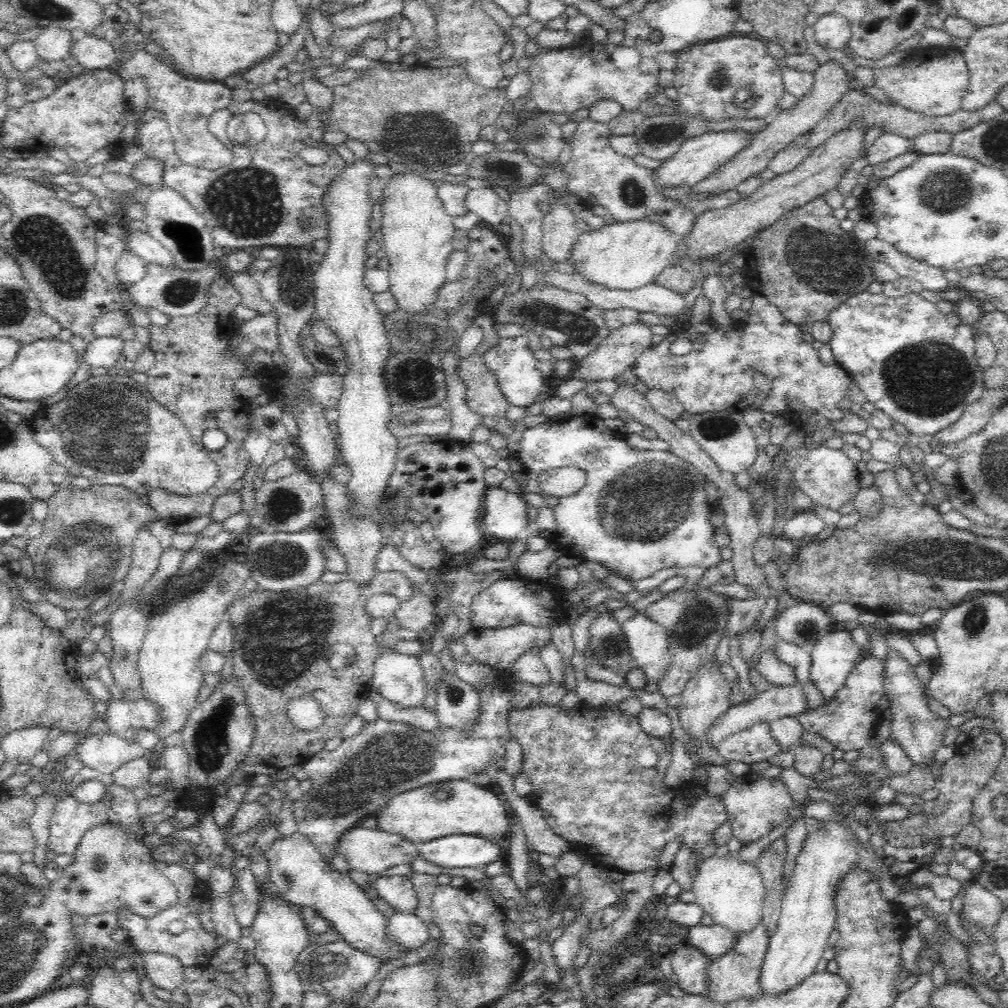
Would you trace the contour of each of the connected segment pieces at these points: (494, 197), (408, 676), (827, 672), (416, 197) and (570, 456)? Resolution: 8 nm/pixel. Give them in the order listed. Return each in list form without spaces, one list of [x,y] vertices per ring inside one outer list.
[[[494,188],[472,190],[466,198],[466,206],[469,212],[478,216],[480,221],[492,226],[502,227],[504,217],[509,215],[507,202],[500,198]]]
[[[378,638],[371,690],[400,706],[422,706],[426,682],[419,658],[402,655],[394,647],[382,647]]]
[[[850,631],[832,632],[810,647],[812,682],[827,699],[844,687],[848,676],[862,662],[865,653],[854,642]]]
[[[420,173],[394,174],[384,180],[386,188],[381,200],[381,234],[384,238],[381,255],[390,263],[390,288],[395,296],[397,308],[408,312],[433,312],[432,304],[438,288],[445,282],[448,256],[451,254],[454,234],[453,218],[448,215],[444,203],[438,197],[439,183],[423,178]]]
[[[588,414],[583,417],[575,416],[571,421],[566,419],[557,419],[550,420],[546,423],[543,422],[535,426],[526,427],[520,440],[519,449],[514,453],[514,455],[518,460],[520,460],[522,470],[528,477],[527,485],[525,486],[527,492],[541,494],[538,478],[541,475],[541,472],[544,472],[545,470],[576,467],[580,468],[580,470],[584,470],[587,474],[587,481],[584,488],[572,496],[567,496],[566,498],[554,498],[552,496],[542,495],[544,504],[554,510],[556,526],[553,531],[552,540],[561,554],[582,558],[584,562],[588,561],[602,564],[608,570],[609,574],[613,573],[616,576],[626,579],[628,582],[650,578],[651,576],[654,576],[656,572],[664,570],[664,568],[686,568],[689,566],[695,566],[706,570],[720,564],[720,561],[723,560],[720,556],[721,549],[719,549],[713,541],[714,530],[716,527],[713,523],[713,518],[717,515],[717,512],[710,504],[708,504],[708,499],[706,498],[707,494],[704,490],[704,484],[706,484],[707,478],[700,474],[698,469],[694,468],[694,466],[689,462],[678,458],[669,450],[644,450],[630,447],[625,440],[613,436],[611,430],[605,427],[604,423],[602,423],[602,419],[598,418],[594,414]]]

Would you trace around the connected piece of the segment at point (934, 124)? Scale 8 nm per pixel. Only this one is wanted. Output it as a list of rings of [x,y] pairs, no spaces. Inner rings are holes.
[[[849,89],[848,92],[840,98],[838,104],[830,109],[826,118],[824,118],[814,130],[810,130],[805,146],[816,149],[818,146],[822,146],[824,141],[830,140],[832,136],[840,134],[840,132],[846,132],[850,126],[862,126],[865,132],[872,130],[872,128],[880,128],[882,136],[884,136],[884,134],[894,134],[908,141],[913,141],[914,138],[918,138],[918,136],[922,136],[922,134],[928,134],[928,132],[948,132],[952,135],[956,135],[958,132],[973,128],[979,123],[997,118],[1001,111],[998,103],[992,101],[988,106],[977,111],[970,112],[960,109],[954,113],[954,116],[930,118],[906,110],[900,105],[894,105],[892,102],[888,103],[872,98],[864,91],[857,92],[853,89]]]

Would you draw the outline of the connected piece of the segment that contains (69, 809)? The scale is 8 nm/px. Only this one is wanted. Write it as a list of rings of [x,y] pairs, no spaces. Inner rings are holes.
[[[72,795],[58,797],[50,819],[48,848],[58,854],[74,854],[86,830],[100,824],[96,804],[80,804]]]

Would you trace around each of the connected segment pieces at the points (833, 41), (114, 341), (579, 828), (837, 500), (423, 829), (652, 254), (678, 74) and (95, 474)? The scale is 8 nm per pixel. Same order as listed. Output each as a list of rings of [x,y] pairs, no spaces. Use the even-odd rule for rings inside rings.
[[[836,14],[821,15],[813,24],[816,42],[829,48],[844,49],[850,38],[850,22],[848,19]]]
[[[102,337],[95,338],[88,343],[84,350],[84,361],[90,368],[109,369],[119,366],[122,361],[119,353],[123,350],[121,338]]]
[[[547,695],[542,699],[542,703],[535,707],[520,710],[514,709],[510,712],[507,720],[507,730],[508,735],[512,739],[518,741],[522,749],[524,759],[521,763],[520,772],[525,774],[532,787],[528,799],[543,812],[548,826],[558,836],[565,838],[566,841],[576,843],[577,850],[582,852],[586,856],[587,861],[590,861],[592,864],[596,864],[599,867],[620,870],[624,873],[642,872],[654,868],[658,870],[658,868],[663,868],[658,867],[661,852],[664,850],[666,844],[672,841],[680,843],[680,847],[686,846],[686,848],[690,848],[692,854],[698,854],[698,858],[711,857],[717,851],[713,836],[716,830],[724,823],[728,823],[729,820],[721,797],[716,797],[714,795],[709,796],[706,792],[704,792],[704,794],[700,794],[699,792],[695,794],[695,790],[693,790],[693,793],[689,794],[684,794],[684,792],[671,792],[664,784],[664,776],[672,760],[672,746],[674,740],[671,737],[653,738],[652,736],[647,736],[640,728],[638,717],[633,715],[622,715],[618,709],[618,705],[611,707],[591,707],[583,703],[579,704],[572,712],[564,712],[558,706],[556,695]],[[644,748],[648,750],[648,754],[654,754],[654,756],[656,756],[656,765],[652,766],[652,768],[642,768],[642,766],[638,766],[639,752],[640,750],[644,750]]]
[[[822,445],[811,449],[794,471],[795,486],[811,500],[811,510],[828,508],[838,512],[845,504],[853,504],[860,487],[860,472],[842,449]]]
[[[453,780],[427,784],[393,796],[375,816],[380,830],[403,836],[414,844],[456,835],[501,841],[510,834],[508,811],[502,796],[496,796],[472,781]]]
[[[648,220],[628,221],[603,225],[594,230],[582,227],[576,242],[572,244],[568,261],[574,268],[574,274],[582,276],[586,283],[600,285],[612,291],[633,291],[654,283],[656,278],[674,261],[678,254],[677,248],[676,239],[660,223],[652,223]]]
[[[726,37],[707,43],[698,43],[677,55],[678,66],[676,66],[673,86],[677,88],[679,94],[677,99],[681,104],[681,111],[691,117],[701,115],[713,122],[729,119],[769,119],[781,111],[778,102],[786,92],[783,75],[780,71],[779,60],[767,51],[764,41],[751,37]],[[740,90],[748,90],[754,97],[749,108],[736,104],[735,96]]]
[[[128,375],[88,377],[67,390],[59,402],[46,406],[42,414],[56,428],[34,428],[32,415],[27,419],[30,419],[34,440],[48,449],[54,462],[64,466],[71,476],[84,476],[92,485],[122,486],[140,497],[158,492],[192,496],[208,490],[217,481],[218,465],[196,443],[192,443],[182,421],[152,399],[146,384],[138,383]]]

